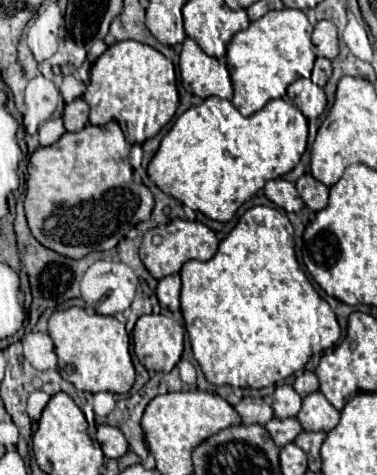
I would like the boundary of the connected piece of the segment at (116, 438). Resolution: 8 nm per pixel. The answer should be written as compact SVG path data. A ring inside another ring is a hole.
M100 425L96 439L98 439L98 443L108 459L120 459L128 451L128 443L118 427Z

